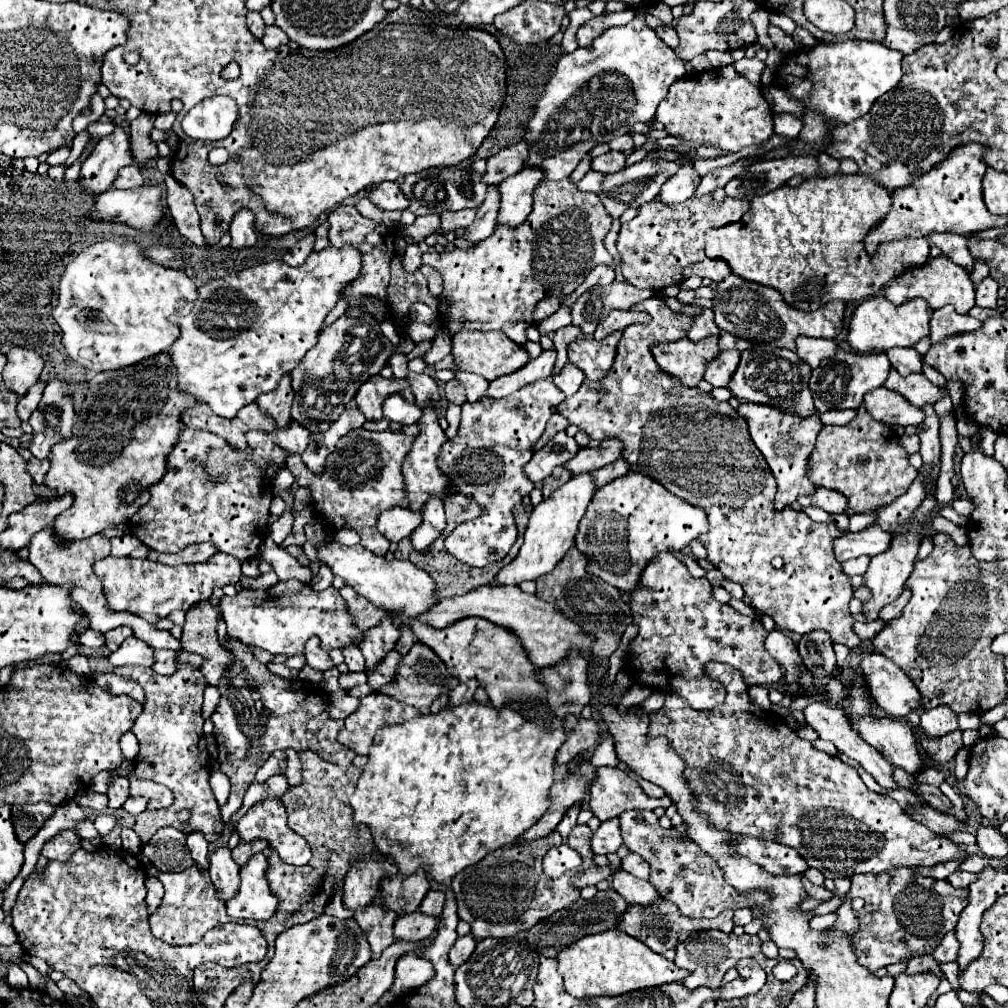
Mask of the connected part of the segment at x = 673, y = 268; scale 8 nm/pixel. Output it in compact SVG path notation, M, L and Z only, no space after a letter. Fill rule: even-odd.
M710 195L692 197L678 205L664 205L658 199L646 203L638 209L638 215L622 223L616 247L622 255L622 275L628 283L640 289L660 291L670 283L682 283L690 275L710 277L712 281L722 281L730 269L722 259L708 259L704 255L704 231L710 227L722 227L726 223L738 221L750 203L734 197L726 197L722 205L714 205Z

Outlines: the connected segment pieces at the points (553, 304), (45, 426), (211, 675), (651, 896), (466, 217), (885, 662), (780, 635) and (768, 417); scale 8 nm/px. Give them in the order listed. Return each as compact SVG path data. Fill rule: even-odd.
M546 297L542 301L536 303L536 309L534 309L534 321L542 321L546 319L548 315L552 315L554 311L558 311L560 303L558 303L558 297Z
M54 377L46 389L40 405L30 415L28 423L32 425L32 443L30 451L38 459L50 455L50 447L72 435L74 423L74 399L70 395L68 381Z
M198 603L190 611L186 611L186 623L182 633L182 649L200 653L204 657L202 673L210 685L220 683L220 675L232 663L232 655L224 651L216 637L218 613L212 603Z
M616 871L612 875L612 887L630 903L630 905L652 905L652 901L660 899L660 893L656 887L652 887L650 881L636 879L634 875L628 875L626 871Z
M464 209L464 211L444 211L442 217L442 229L444 231L456 231L458 227L468 227L476 219L478 209Z
M864 653L860 661L862 677L870 695L888 717L902 719L920 703L920 693L900 667L880 653Z
M774 629L766 637L766 651L784 667L785 683L791 685L798 679L796 667L800 665L800 655L796 651L794 641L780 629Z
M740 403L738 413L746 419L752 441L762 451L768 467L772 469L772 475L776 477L778 493L774 507L780 511L792 505L796 497L812 495L816 491L816 485L808 479L808 457L814 449L820 429L824 427L824 423L820 421L820 413L814 411L812 415L808 415L808 419L800 419L800 415L788 415L788 411L780 411L778 407L768 407L762 403Z

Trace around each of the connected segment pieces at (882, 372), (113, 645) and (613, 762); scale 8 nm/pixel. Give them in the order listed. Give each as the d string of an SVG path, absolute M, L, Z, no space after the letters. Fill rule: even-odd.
M838 349L832 359L824 359L824 363L820 363L818 371L812 371L810 387L814 395L814 407L820 413L830 409L858 409L868 391L884 385L888 371L890 371L890 361L886 355L860 355ZM838 379L840 385L836 385Z
M116 627L112 631L106 633L106 645L110 651L116 651L120 647L120 643L132 635L132 629L130 627Z
M602 735L598 747L594 749L592 757L590 757L590 765L592 767L600 767L600 765L608 765L608 767L616 767L618 765L618 757L614 751L614 743L608 735Z

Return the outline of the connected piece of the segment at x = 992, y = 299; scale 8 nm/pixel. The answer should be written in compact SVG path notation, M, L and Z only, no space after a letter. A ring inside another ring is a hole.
M990 275L976 287L976 305L980 307L998 307L998 283Z

